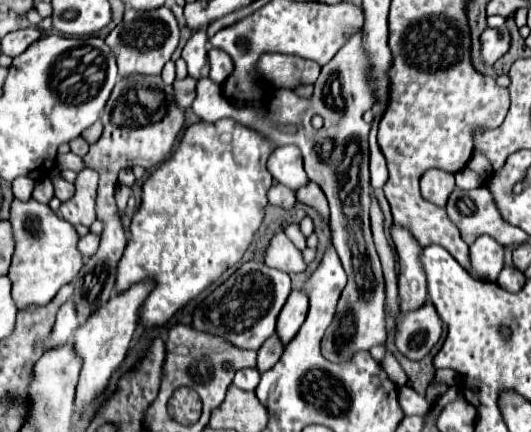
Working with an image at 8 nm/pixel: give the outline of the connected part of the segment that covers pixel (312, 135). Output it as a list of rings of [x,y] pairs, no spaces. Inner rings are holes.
[[[361,29],[353,31],[345,45],[335,53],[335,57],[321,67],[321,75],[315,83],[315,93],[311,99],[299,99],[291,89],[277,89],[269,111],[259,115],[251,109],[235,109],[223,95],[217,83],[211,79],[201,79],[197,83],[197,99],[193,111],[201,121],[215,123],[221,119],[233,119],[249,129],[255,129],[265,139],[281,145],[297,145],[305,159],[305,171],[311,181],[315,181],[327,195],[331,207],[331,235],[337,255],[347,271],[347,285],[337,305],[335,319],[325,331],[321,341],[321,353],[333,363],[349,361],[359,351],[369,351],[373,345],[385,345],[385,285],[381,263],[371,239],[369,229],[369,203],[371,203],[371,185],[369,185],[369,125],[363,121],[363,113],[371,109],[377,101],[375,89],[369,83],[371,61],[363,45]],[[321,115],[325,125],[315,129],[311,117]],[[273,123],[295,123],[297,133],[293,137],[283,135],[273,127]]]

